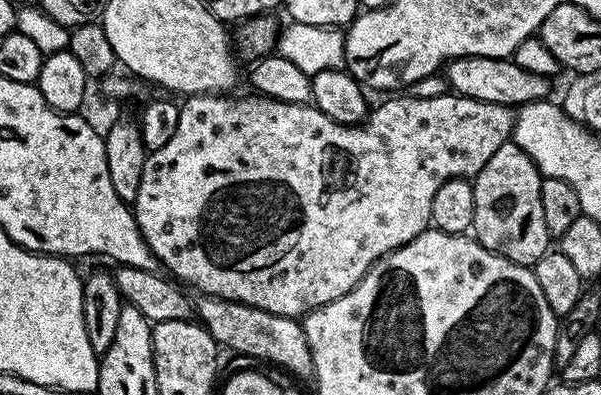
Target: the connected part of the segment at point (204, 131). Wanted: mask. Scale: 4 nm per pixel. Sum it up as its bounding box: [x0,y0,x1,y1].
[131,91,515,319]

